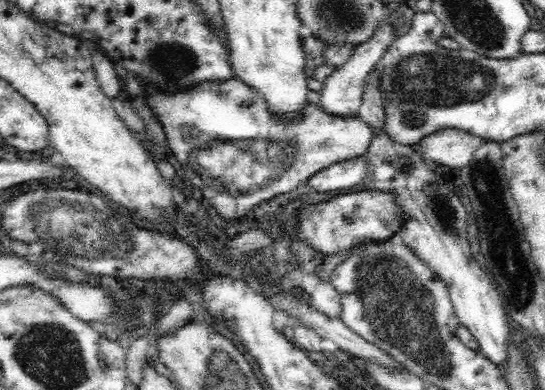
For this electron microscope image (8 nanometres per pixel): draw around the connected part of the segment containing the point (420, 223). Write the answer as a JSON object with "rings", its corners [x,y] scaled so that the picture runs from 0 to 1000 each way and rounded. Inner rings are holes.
{"rings":[[[695,341],[679,364],[670,400],[670,446],[662,456],[661,482],[725,500],[725,521],[736,531],[736,585],[732,585],[732,600],[727,608],[817,726],[842,831],[855,836],[875,869],[881,903],[923,949],[930,921],[930,867],[934,867],[930,800],[927,800],[927,785],[908,741],[903,713],[883,690],[879,664],[864,651],[861,615],[857,615],[857,579],[861,579],[857,572],[859,546],[853,544],[857,523],[842,518],[842,508],[831,492],[835,485],[820,477],[813,462],[802,462],[802,444],[785,428],[771,390],[765,395],[758,379],[761,377],[725,367],[706,341]]]}

